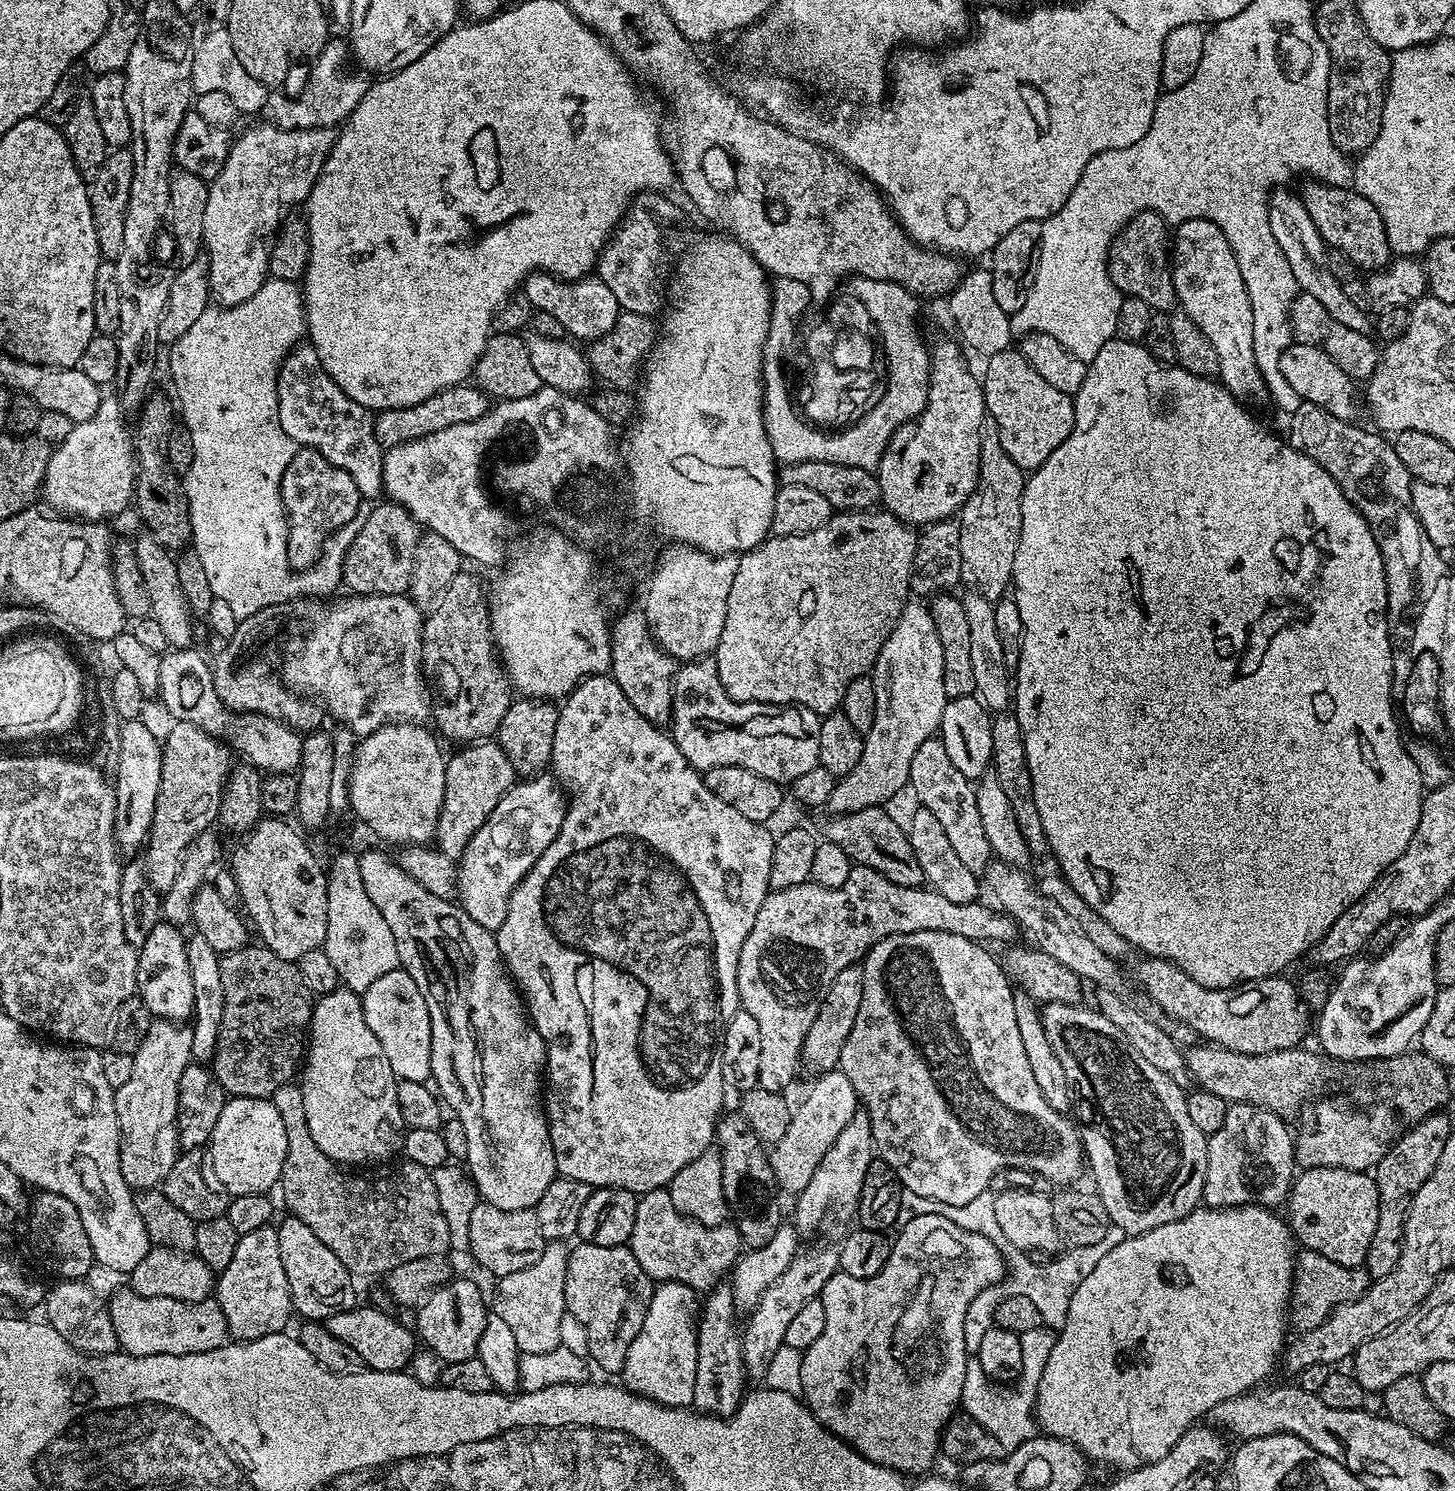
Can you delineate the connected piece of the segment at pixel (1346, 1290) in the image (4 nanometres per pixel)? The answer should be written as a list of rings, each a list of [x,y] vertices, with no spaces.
[[[1304,1250],[1301,1253],[1294,1260],[1292,1299],[1286,1309],[1287,1319],[1291,1327],[1292,1324],[1296,1327],[1297,1333],[1309,1332],[1314,1330],[1314,1326],[1322,1326],[1322,1322],[1326,1322],[1335,1308],[1362,1298],[1370,1283],[1368,1269],[1363,1266],[1347,1268],[1338,1266],[1338,1262],[1330,1262],[1330,1258],[1317,1252]]]

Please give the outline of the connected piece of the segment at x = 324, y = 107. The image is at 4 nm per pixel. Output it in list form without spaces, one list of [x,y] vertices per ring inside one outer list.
[[[336,38],[329,39],[326,47],[314,57],[316,80],[308,84],[308,97],[299,100],[296,96],[283,96],[280,90],[269,91],[268,100],[262,109],[263,119],[286,130],[335,129],[343,125],[348,115],[358,106],[358,102],[362,102],[370,87],[369,81],[364,81],[365,77],[359,71],[347,72],[344,69],[344,63],[349,63],[349,60],[349,45]]]

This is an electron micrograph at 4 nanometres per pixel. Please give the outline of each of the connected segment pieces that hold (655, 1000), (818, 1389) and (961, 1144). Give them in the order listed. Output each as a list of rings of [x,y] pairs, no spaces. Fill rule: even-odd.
[[[599,672],[585,677],[559,705],[560,713],[558,722],[550,734],[550,747],[552,749],[552,763],[550,765],[551,775],[555,776],[561,789],[567,793],[566,807],[564,809],[564,821],[560,827],[560,832],[542,850],[538,862],[522,878],[522,882],[510,894],[510,906],[506,910],[506,922],[495,932],[496,945],[500,951],[500,957],[504,960],[504,966],[508,969],[526,1007],[532,1025],[542,1034],[546,1045],[546,1115],[548,1118],[548,1129],[550,1130],[550,1142],[554,1146],[554,1162],[557,1173],[566,1178],[574,1178],[578,1182],[586,1182],[592,1185],[593,1189],[598,1188],[625,1188],[637,1194],[663,1189],[694,1158],[701,1156],[703,1152],[709,1151],[713,1147],[716,1134],[716,1124],[722,1116],[720,1107],[724,1104],[726,1089],[722,1078],[722,1066],[720,1065],[720,1041],[724,1035],[724,1027],[730,1022],[732,1015],[740,1008],[740,995],[738,994],[738,982],[736,981],[736,971],[738,970],[738,958],[742,950],[742,942],[746,942],[746,934],[750,934],[750,926],[754,926],[754,918],[762,906],[764,899],[768,897],[770,891],[768,882],[770,880],[770,858],[774,854],[772,845],[773,833],[767,832],[767,827],[758,822],[750,822],[750,818],[745,818],[743,814],[738,814],[734,806],[729,806],[722,802],[722,798],[717,798],[706,786],[703,775],[693,764],[688,764],[678,750],[678,746],[672,741],[671,735],[661,725],[651,724],[634,706],[630,706],[630,698],[622,694],[622,689],[611,675]]]
[[[922,1214],[910,1218],[910,1222],[903,1224],[896,1234],[892,1240],[890,1258],[877,1276],[869,1280],[859,1280],[850,1278],[850,1274],[838,1270],[820,1291],[818,1299],[822,1302],[822,1306],[826,1306],[826,1327],[818,1337],[818,1342],[814,1342],[814,1346],[803,1349],[802,1399],[814,1414],[814,1418],[818,1418],[822,1426],[826,1426],[826,1430],[833,1432],[838,1439],[850,1445],[870,1462],[881,1464],[884,1468],[892,1468],[901,1474],[924,1474],[931,1469],[928,1467],[931,1466],[932,1459],[935,1456],[937,1458],[941,1451],[941,1432],[957,1411],[962,1394],[962,1382],[966,1382],[966,1362],[970,1359],[964,1341],[966,1310],[983,1288],[999,1284],[1005,1279],[1003,1276],[1004,1272],[1006,1273],[1006,1261],[1000,1252],[1000,1247],[990,1242],[990,1238],[974,1234],[970,1230],[962,1230],[962,1226],[950,1222],[950,1218],[942,1218],[942,1214]]]
[[[938,930],[894,934],[875,944],[862,961],[862,1006],[858,1006],[858,1018],[854,1018],[854,1028],[850,1030],[850,1036],[842,1046],[838,1065],[839,1071],[850,1078],[850,1086],[854,1086],[859,1103],[870,1118],[872,1142],[879,1159],[886,1161],[890,1170],[894,1170],[901,1189],[922,1194],[922,1198],[930,1198],[934,1202],[946,1202],[946,1206],[966,1206],[966,1202],[978,1198],[978,1194],[989,1191],[992,1177],[1006,1168],[1021,1168],[1033,1172],[1035,1176],[1046,1178],[1054,1186],[1075,1185],[1072,1183],[1086,1172],[1084,1141],[1077,1125],[1065,1113],[1054,1110],[1050,1102],[1042,1098],[1038,1082],[1034,1082],[1030,1062],[1026,1059],[1026,1050],[1022,1050],[1018,1022],[1014,1022],[1014,985],[1004,973],[1001,961],[997,957],[995,960],[984,948],[987,947],[983,943]]]

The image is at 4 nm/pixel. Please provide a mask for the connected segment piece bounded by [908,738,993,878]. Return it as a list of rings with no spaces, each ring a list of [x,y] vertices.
[[[933,738],[922,742],[918,746],[914,758],[910,761],[910,774],[908,782],[911,791],[916,791],[916,804],[919,807],[930,810],[938,822],[942,822],[942,831],[945,832],[950,846],[958,858],[978,878],[983,877],[987,870],[992,855],[992,847],[986,838],[986,830],[982,826],[982,817],[978,814],[978,802],[976,801],[976,789],[973,781],[968,780],[950,762],[950,754],[946,754],[946,746],[939,738]]]

